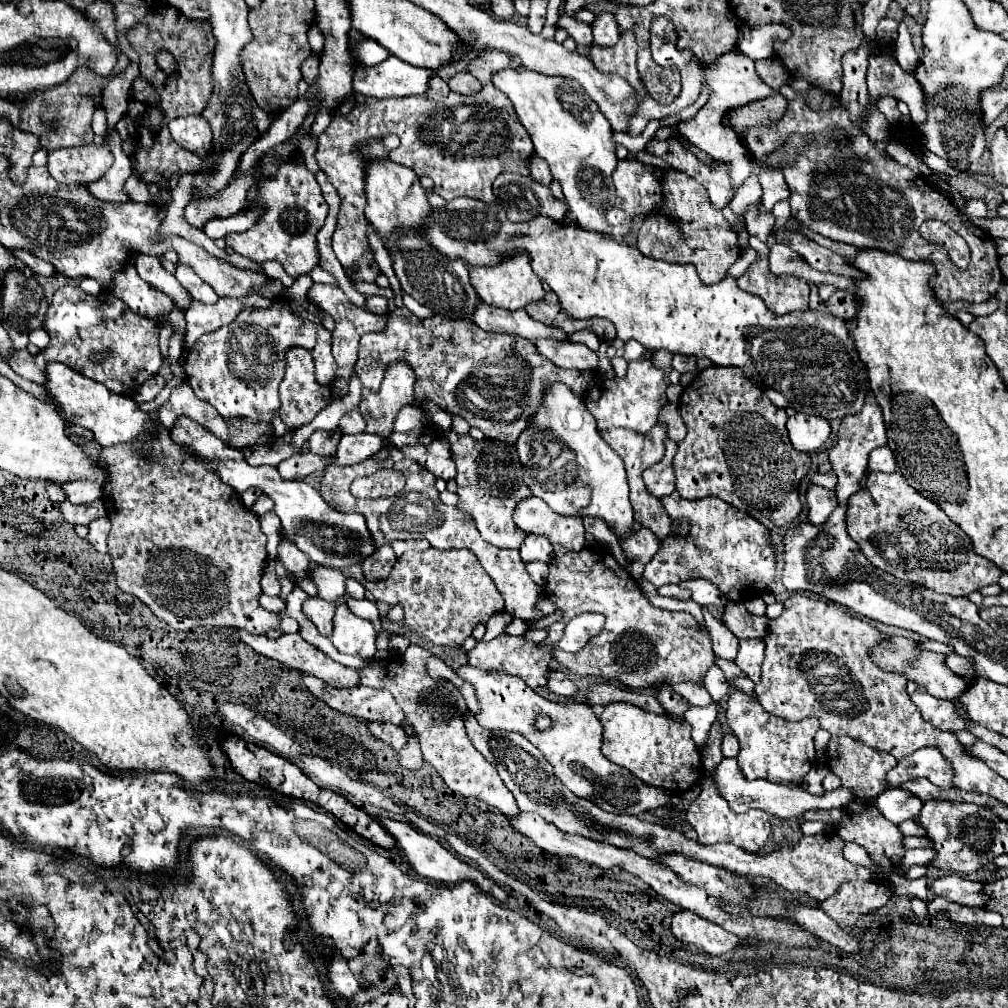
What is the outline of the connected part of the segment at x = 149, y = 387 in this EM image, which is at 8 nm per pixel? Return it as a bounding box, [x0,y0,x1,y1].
[134,375,166,403]

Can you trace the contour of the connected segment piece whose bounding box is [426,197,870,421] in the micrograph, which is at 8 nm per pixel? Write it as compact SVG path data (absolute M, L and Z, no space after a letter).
M466 197L450 201L442 211L434 209L432 217L434 223L428 223L426 237L446 257L462 257L466 265L494 265L506 253L526 251L532 259L534 273L550 285L562 307L574 319L604 317L614 323L616 337L620 341L636 339L652 351L664 349L672 355L692 355L698 359L706 357L720 367L740 367L778 407L792 407L794 411L820 415L832 421L858 413L864 403L864 393L870 393L866 365L858 359L854 339L850 339L850 333L846 335L846 321L832 313L808 309L774 315L764 307L758 295L742 291L730 275L714 285L704 285L698 279L694 265L670 265L666 261L656 261L644 257L636 247L618 243L608 235L586 231L564 221L552 221L548 217L536 217L528 223L512 223L502 207Z

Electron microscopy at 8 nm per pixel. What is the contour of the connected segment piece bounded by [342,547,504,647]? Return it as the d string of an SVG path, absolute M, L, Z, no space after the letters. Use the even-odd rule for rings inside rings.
M430 547L422 553L406 551L402 557L398 557L390 577L376 583L362 579L360 565L346 567L342 573L362 581L362 585L372 593L376 601L382 601L390 607L400 605L406 611L404 627L422 635L434 645L462 645L480 621L488 621L494 613L504 611L502 595L498 595L498 589L486 571L482 571L478 557L468 549L442 551Z

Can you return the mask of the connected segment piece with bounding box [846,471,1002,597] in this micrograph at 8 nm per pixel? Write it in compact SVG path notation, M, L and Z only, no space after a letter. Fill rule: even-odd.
M870 471L866 487L848 499L846 521L850 537L860 545L862 553L870 559L870 563L902 581L924 585L936 593L962 597L980 591L986 585L998 583L1002 577L1000 567L996 567L986 557L980 557L972 547L972 539L958 525L954 525L954 521L934 501L910 487L910 483L906 483L906 477L902 477L900 473Z

